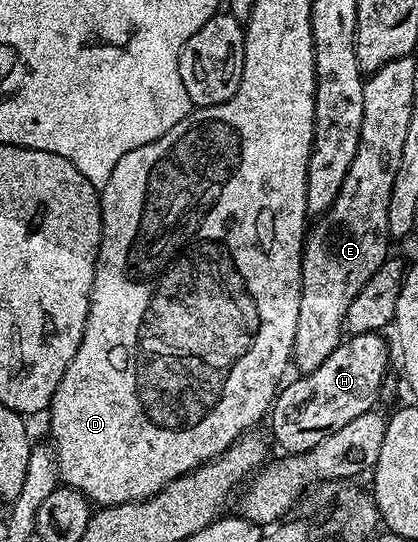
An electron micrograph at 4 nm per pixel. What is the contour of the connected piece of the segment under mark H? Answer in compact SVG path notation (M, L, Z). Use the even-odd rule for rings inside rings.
M357 333L340 340L333 355L329 355L317 371L296 376L296 381L288 380L276 392L269 422L276 443L283 448L280 450L287 455L309 451L333 435L333 431L341 431L349 419L357 419L357 415L365 415L365 411L376 408L375 399L386 373L387 341L383 335Z

